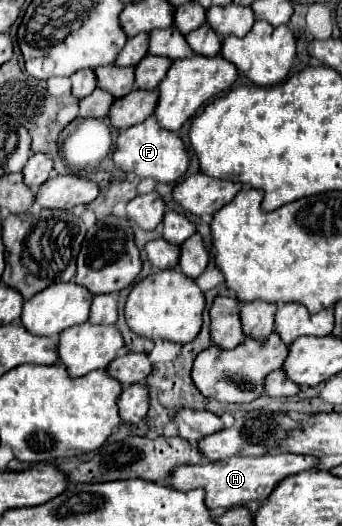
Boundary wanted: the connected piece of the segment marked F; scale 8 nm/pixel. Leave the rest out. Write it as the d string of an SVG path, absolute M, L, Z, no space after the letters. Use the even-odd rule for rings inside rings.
M154 115L134 127L122 129L118 135L118 141L116 141L116 151L112 157L114 157L114 163L120 169L124 169L126 173L134 171L142 179L152 177L162 183L178 181L180 177L184 177L184 173L190 167L190 155L186 151L186 145L182 143L182 139L174 131L162 129Z

